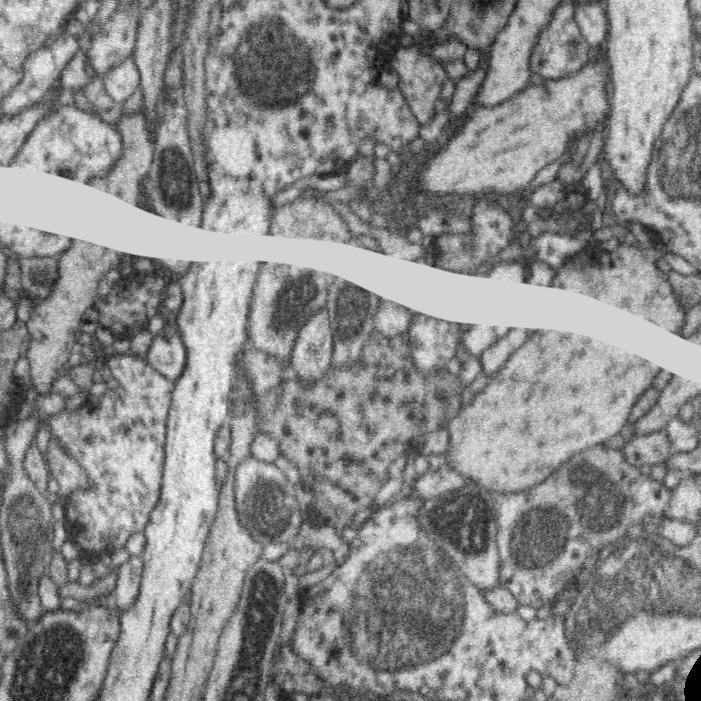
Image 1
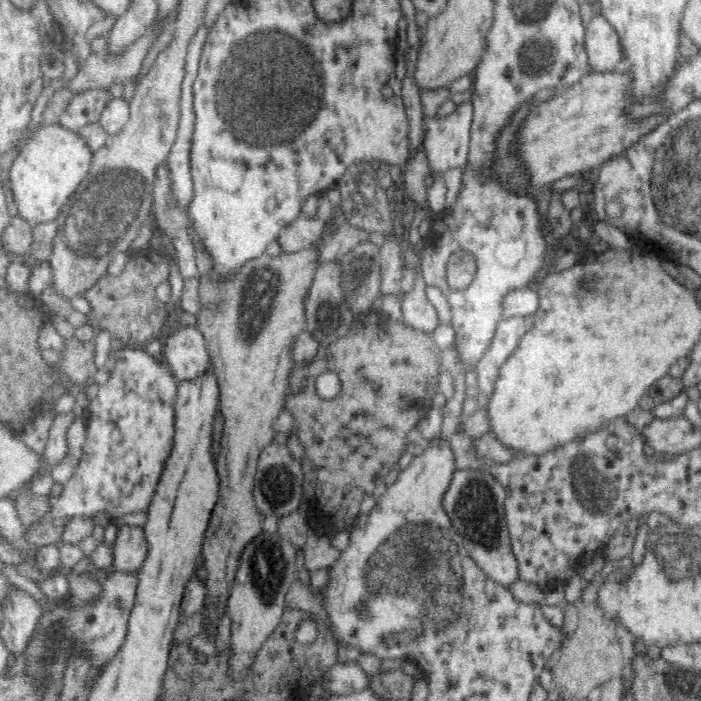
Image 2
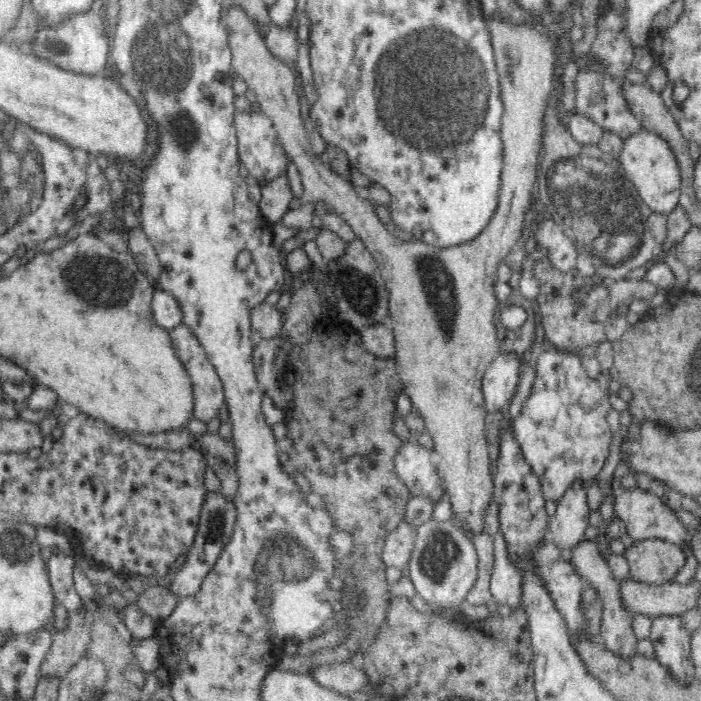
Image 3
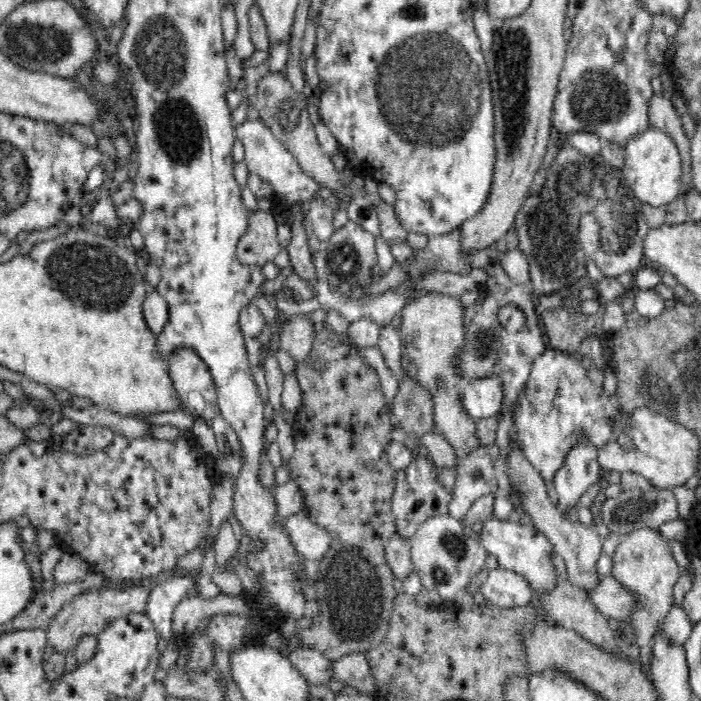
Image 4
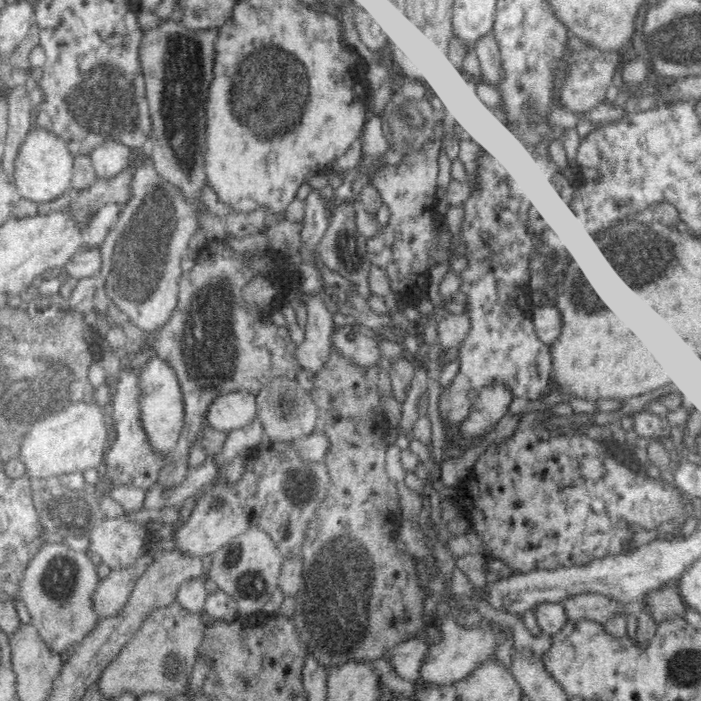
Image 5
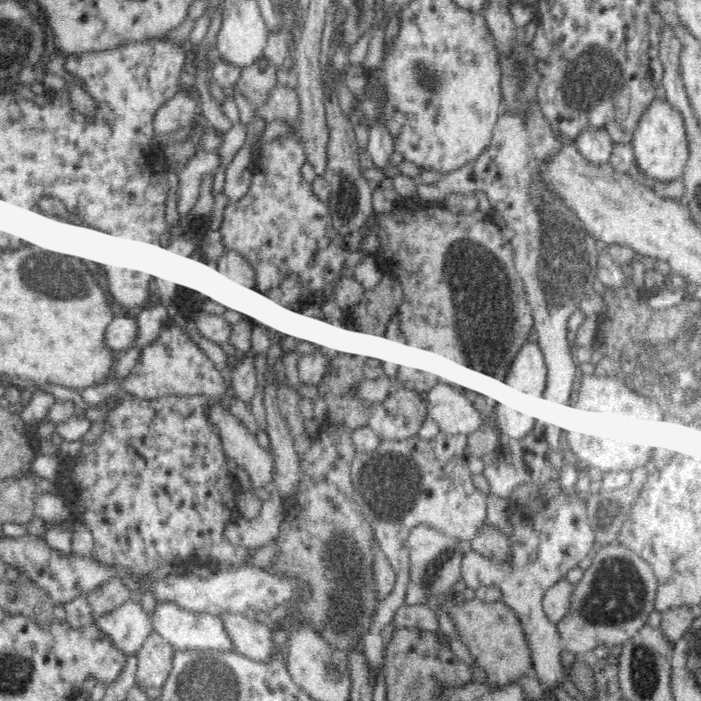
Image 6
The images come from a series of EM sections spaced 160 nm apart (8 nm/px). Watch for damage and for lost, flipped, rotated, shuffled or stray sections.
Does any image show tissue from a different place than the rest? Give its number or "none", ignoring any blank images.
none

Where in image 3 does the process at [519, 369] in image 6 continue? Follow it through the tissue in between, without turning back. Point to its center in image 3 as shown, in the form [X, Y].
[562, 429]

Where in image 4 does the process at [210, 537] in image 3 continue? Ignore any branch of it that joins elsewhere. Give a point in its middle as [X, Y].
[161, 602]

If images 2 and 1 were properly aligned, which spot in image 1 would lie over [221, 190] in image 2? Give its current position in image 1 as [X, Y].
[226, 171]

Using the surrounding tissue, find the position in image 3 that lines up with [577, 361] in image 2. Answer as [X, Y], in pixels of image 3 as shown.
[123, 361]

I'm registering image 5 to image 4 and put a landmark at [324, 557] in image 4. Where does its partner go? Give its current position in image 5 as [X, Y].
[366, 567]

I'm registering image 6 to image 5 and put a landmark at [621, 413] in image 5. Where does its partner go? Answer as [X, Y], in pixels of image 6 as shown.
[64, 410]

